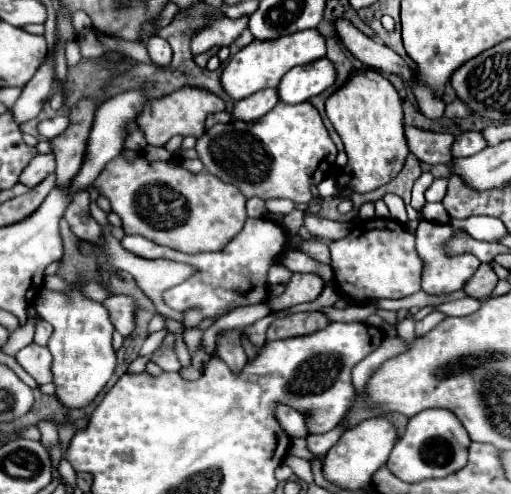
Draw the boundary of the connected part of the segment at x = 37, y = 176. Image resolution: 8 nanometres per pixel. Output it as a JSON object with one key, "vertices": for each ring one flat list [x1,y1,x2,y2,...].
{"vertices":[[38,154,36,158,32,158,32,162,24,168,24,172,20,174,20,182,26,184,28,188,38,186,48,174,52,174,56,170,56,156,50,154]]}

